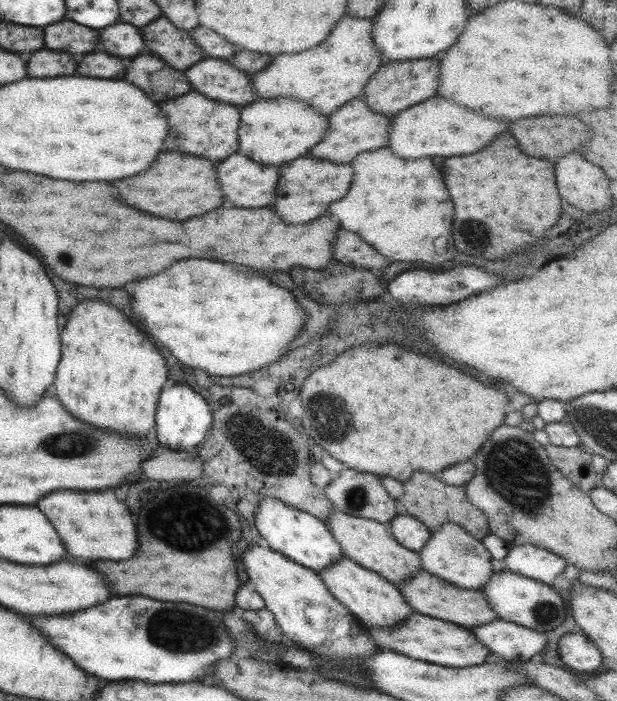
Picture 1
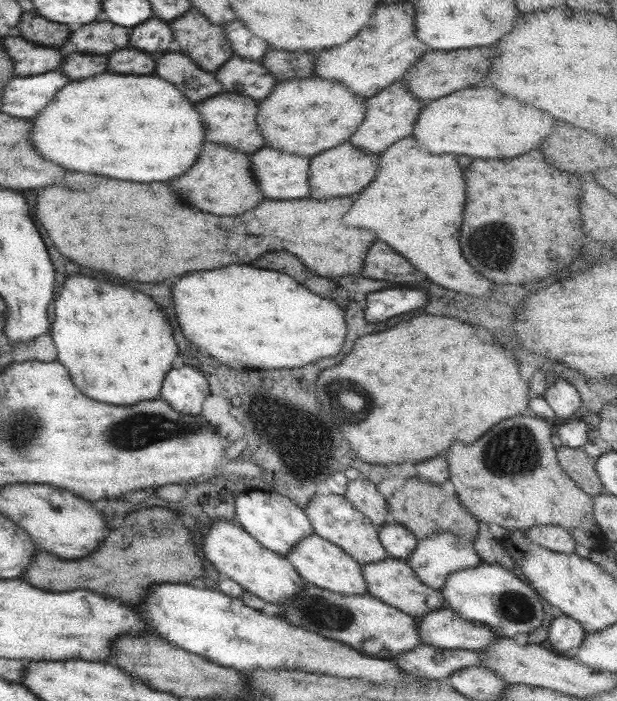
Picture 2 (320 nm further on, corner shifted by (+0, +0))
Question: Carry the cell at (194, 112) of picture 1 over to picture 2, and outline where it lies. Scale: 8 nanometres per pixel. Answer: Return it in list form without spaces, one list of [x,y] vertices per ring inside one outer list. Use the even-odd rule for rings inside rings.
[[[222,92],[193,106],[199,113],[201,124],[204,125],[205,141],[234,148],[247,156],[251,156],[264,146],[264,138],[261,136],[259,127],[255,125],[257,102],[248,96]]]

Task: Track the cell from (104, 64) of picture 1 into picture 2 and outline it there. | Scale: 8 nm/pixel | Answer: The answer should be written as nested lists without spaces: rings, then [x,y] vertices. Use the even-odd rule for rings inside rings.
[[[127,46],[113,51],[107,61],[107,72],[122,75],[151,75],[155,70],[155,55]]]

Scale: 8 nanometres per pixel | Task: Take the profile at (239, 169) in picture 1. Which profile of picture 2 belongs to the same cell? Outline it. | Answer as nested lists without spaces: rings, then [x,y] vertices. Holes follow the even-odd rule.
[[[263,146],[248,156],[254,178],[264,198],[269,200],[301,200],[310,196],[310,158],[285,154]]]

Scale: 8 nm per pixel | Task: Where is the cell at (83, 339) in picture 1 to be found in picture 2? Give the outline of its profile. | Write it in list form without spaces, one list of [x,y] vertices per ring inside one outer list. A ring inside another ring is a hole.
[[[73,274],[65,278],[53,304],[55,318],[50,324],[50,335],[56,348],[56,358],[69,372],[74,386],[84,395],[113,406],[159,398],[165,372],[169,371],[173,358],[177,356],[177,344],[169,322],[149,296],[105,280]]]

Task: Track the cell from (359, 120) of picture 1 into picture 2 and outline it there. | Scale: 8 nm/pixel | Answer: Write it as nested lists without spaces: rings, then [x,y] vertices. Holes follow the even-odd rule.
[[[394,82],[379,93],[365,97],[365,101],[363,101],[363,106],[366,108],[365,117],[347,141],[355,148],[367,151],[367,154],[379,154],[399,139],[411,136],[417,115],[425,104],[427,101],[421,102],[415,98],[412,92],[407,92],[405,83]]]

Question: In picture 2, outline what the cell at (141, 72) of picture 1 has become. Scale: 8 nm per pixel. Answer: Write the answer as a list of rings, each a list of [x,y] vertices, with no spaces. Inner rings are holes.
[[[173,48],[156,55],[153,75],[181,88],[181,94],[193,104],[223,92],[212,73],[201,70],[187,55]]]

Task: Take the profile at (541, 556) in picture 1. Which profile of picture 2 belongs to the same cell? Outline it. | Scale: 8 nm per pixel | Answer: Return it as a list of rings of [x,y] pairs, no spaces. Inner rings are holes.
[[[535,525],[525,530],[526,539],[530,543],[556,553],[573,553],[575,541],[568,530],[557,525]]]

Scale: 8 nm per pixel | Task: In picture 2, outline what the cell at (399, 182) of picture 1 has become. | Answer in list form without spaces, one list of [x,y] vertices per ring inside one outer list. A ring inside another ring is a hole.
[[[413,137],[399,139],[383,151],[379,158],[379,170],[375,180],[358,196],[351,210],[343,216],[343,222],[347,226],[371,230],[377,236],[377,240],[389,244],[397,254],[409,260],[433,284],[453,290],[460,297],[475,302],[479,298],[486,298],[494,290],[494,283],[479,276],[471,265],[463,260],[459,252],[457,238],[465,204],[465,182],[463,182],[463,172],[455,162],[455,156],[451,154],[431,156],[425,150],[425,146],[413,140]]]

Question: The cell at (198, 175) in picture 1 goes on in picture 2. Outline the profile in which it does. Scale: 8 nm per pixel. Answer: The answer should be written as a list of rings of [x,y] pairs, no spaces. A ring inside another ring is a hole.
[[[204,141],[199,151],[199,160],[193,170],[171,180],[171,188],[197,210],[219,214],[219,216],[239,216],[255,208],[264,196],[251,176],[249,157],[234,148]]]

